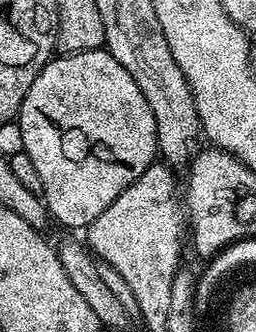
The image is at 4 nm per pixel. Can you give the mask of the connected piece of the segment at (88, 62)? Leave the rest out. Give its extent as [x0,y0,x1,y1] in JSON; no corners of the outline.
[16,49,158,229]

